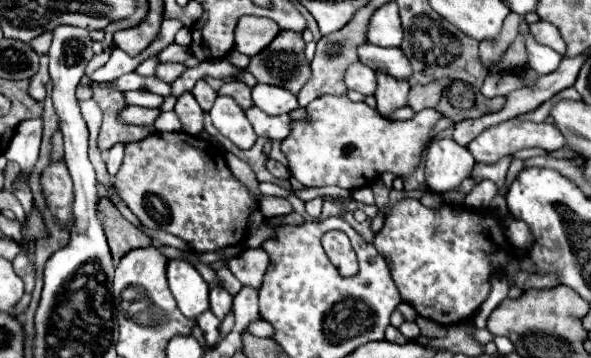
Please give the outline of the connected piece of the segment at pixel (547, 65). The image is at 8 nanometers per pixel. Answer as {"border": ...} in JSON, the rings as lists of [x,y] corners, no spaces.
{"border":[[[525,20],[519,24],[519,34],[525,36],[527,60],[529,60],[529,66],[533,70],[537,70],[539,74],[549,74],[549,72],[553,72],[559,66],[561,54],[553,52],[553,48],[537,44],[537,40],[533,40],[533,36],[529,36],[529,24]]]}

